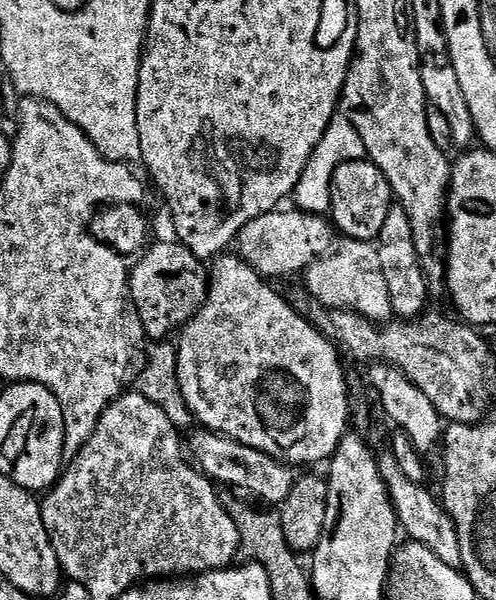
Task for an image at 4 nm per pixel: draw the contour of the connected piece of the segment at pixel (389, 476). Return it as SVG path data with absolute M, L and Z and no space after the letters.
M389 451L380 454L379 464L385 485L389 489L389 498L393 501L397 512L398 526L403 530L404 536L408 540L423 543L423 547L427 547L432 553L439 555L439 559L443 559L443 563L447 563L447 567L461 569L459 535L455 531L455 523L449 512L445 510L444 504L434 494L433 498L424 484L417 484L407 479Z

